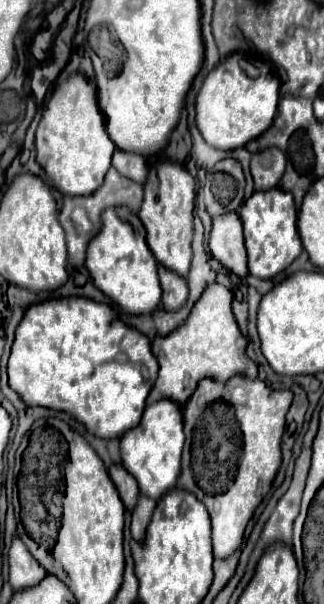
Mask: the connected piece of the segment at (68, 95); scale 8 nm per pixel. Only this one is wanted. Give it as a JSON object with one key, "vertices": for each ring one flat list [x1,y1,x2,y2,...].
{"vertices":[[71,75,63,85,57,87,47,103,43,119,37,127,37,163,53,187,71,197,85,197,103,185,105,173,111,167,115,145,101,125,101,111,95,99,93,85,83,75]]}

